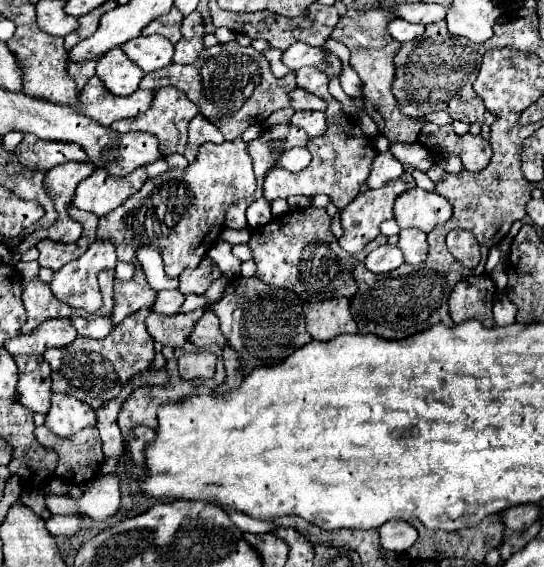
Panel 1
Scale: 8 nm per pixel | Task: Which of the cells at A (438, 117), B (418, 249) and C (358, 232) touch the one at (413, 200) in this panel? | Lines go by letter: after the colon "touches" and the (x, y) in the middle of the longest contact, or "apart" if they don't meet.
A: apart
B: touches (415, 228)
C: touches (397, 197)

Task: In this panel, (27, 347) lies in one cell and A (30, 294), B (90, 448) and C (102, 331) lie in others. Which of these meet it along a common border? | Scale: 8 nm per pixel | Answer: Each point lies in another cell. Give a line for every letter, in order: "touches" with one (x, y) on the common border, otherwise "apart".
A: touches (44, 321)
B: apart
C: touches (74, 327)

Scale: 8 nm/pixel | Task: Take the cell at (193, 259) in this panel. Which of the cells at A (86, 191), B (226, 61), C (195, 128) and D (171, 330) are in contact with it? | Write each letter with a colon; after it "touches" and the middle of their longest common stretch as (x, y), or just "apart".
A: touches (125, 200)
B: touches (233, 139)
C: touches (201, 146)
D: apart

